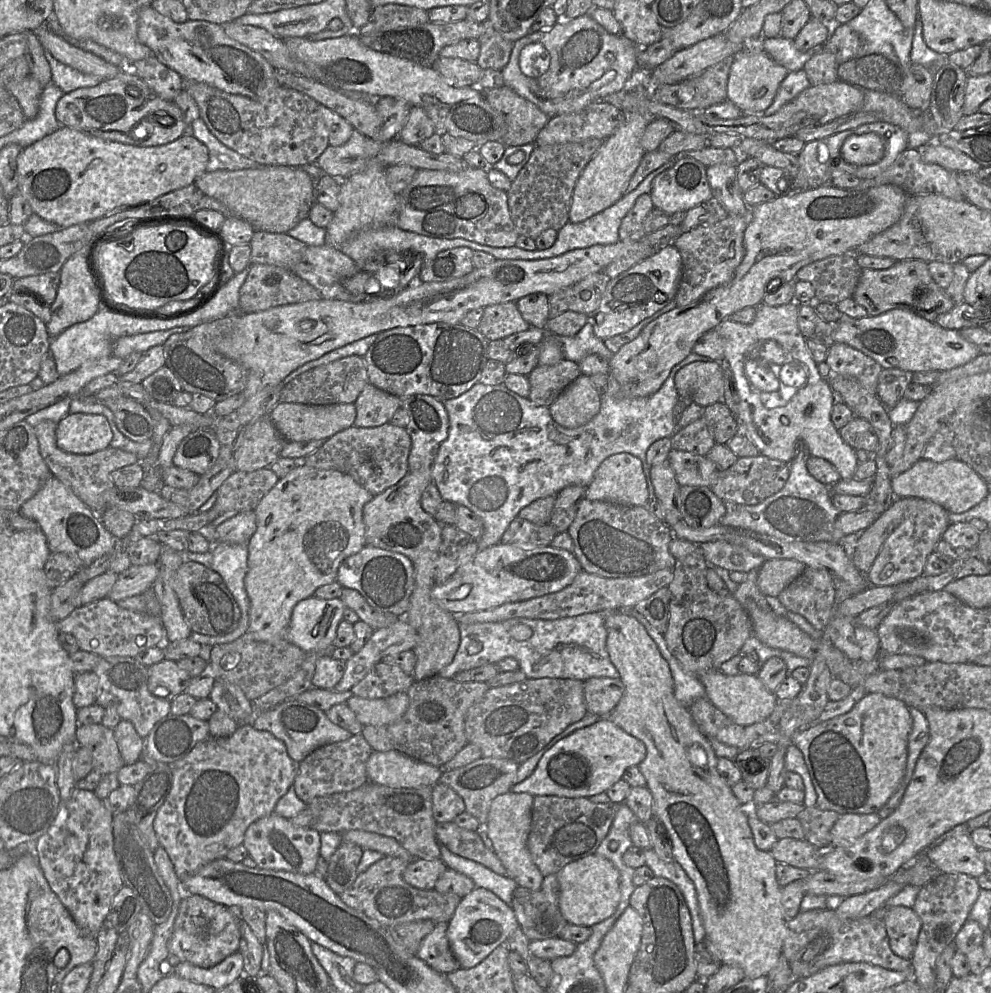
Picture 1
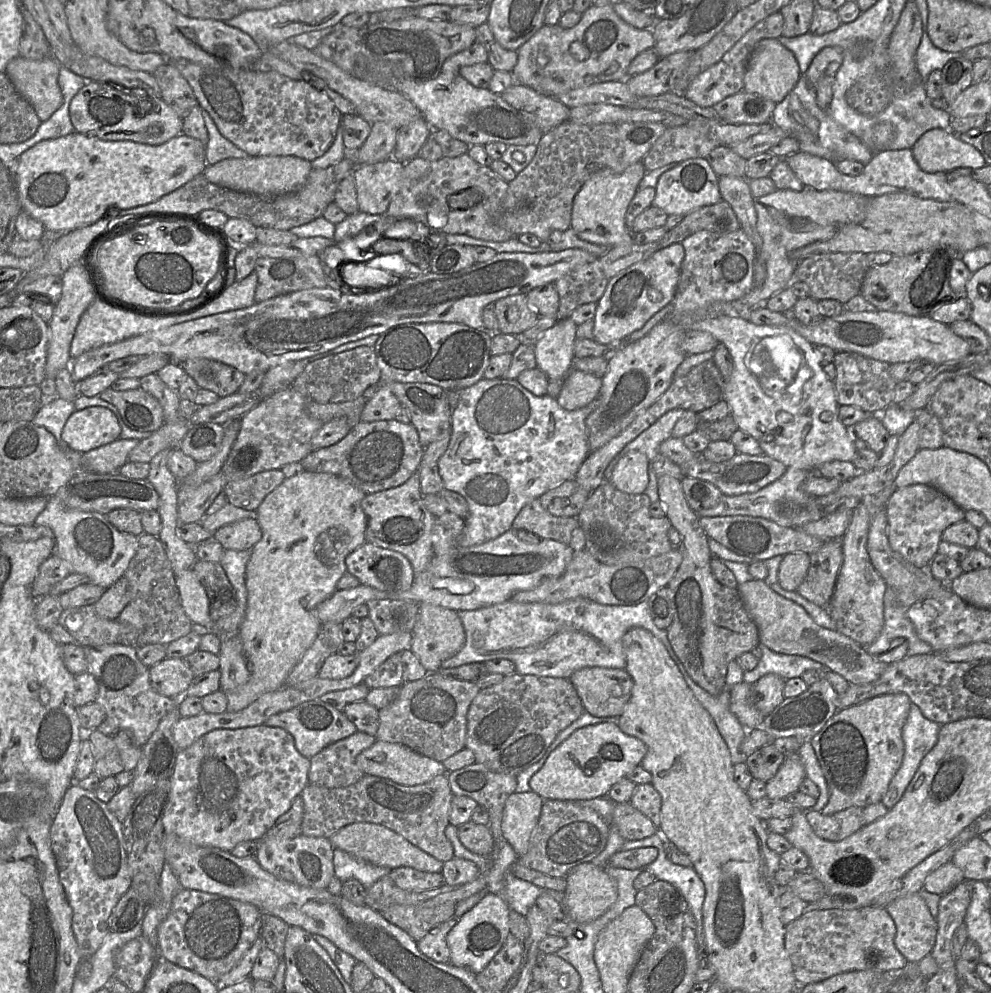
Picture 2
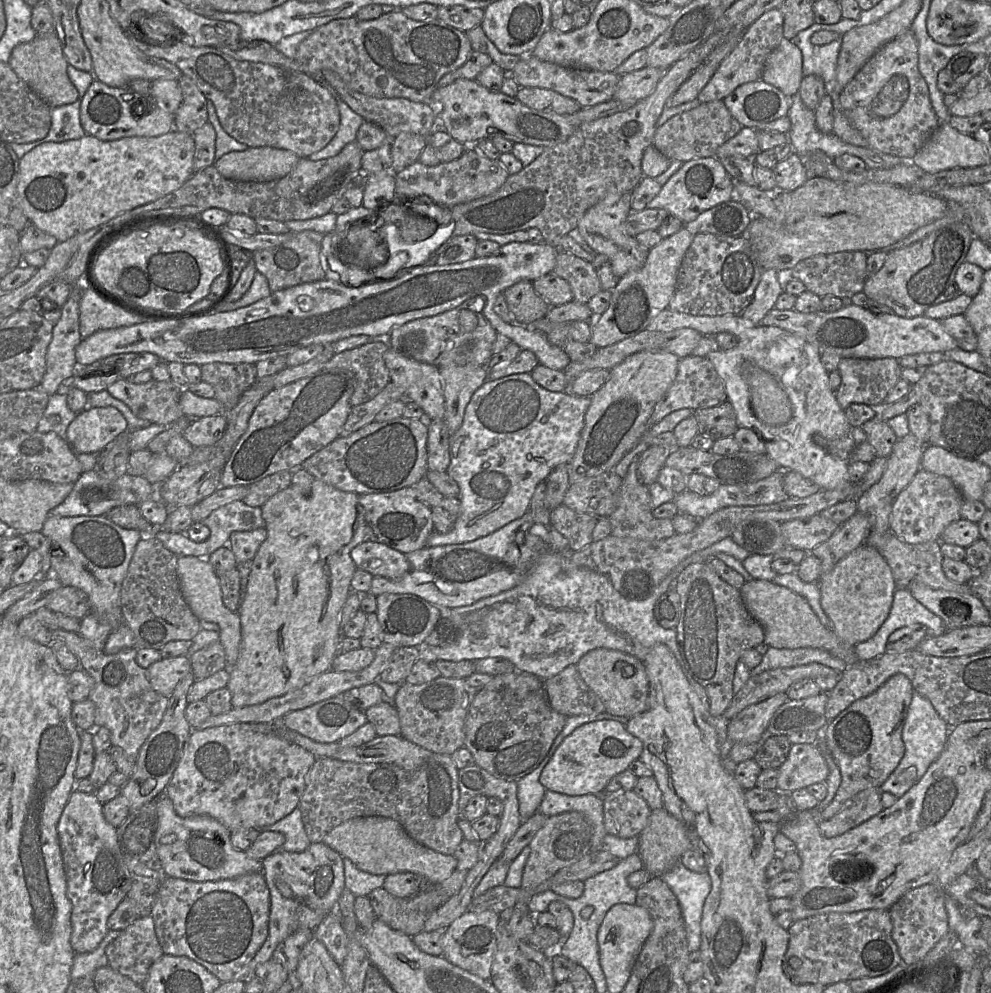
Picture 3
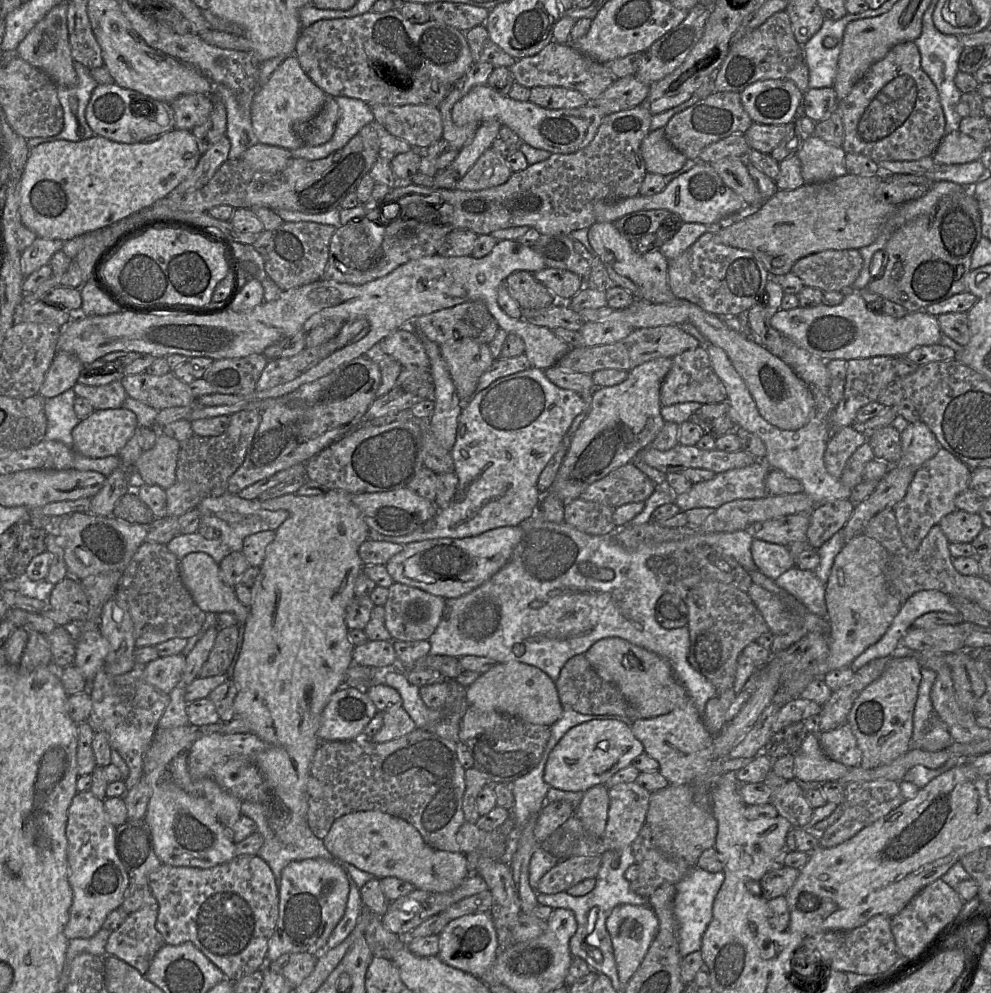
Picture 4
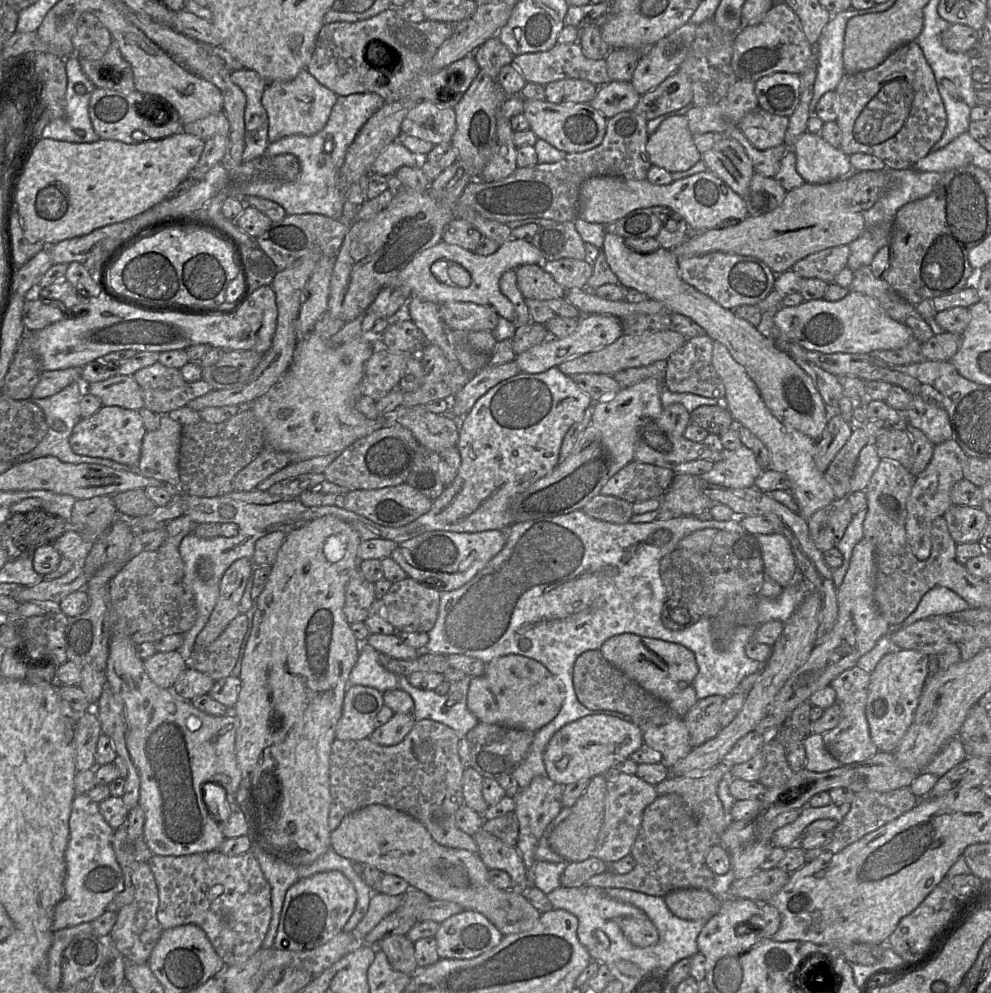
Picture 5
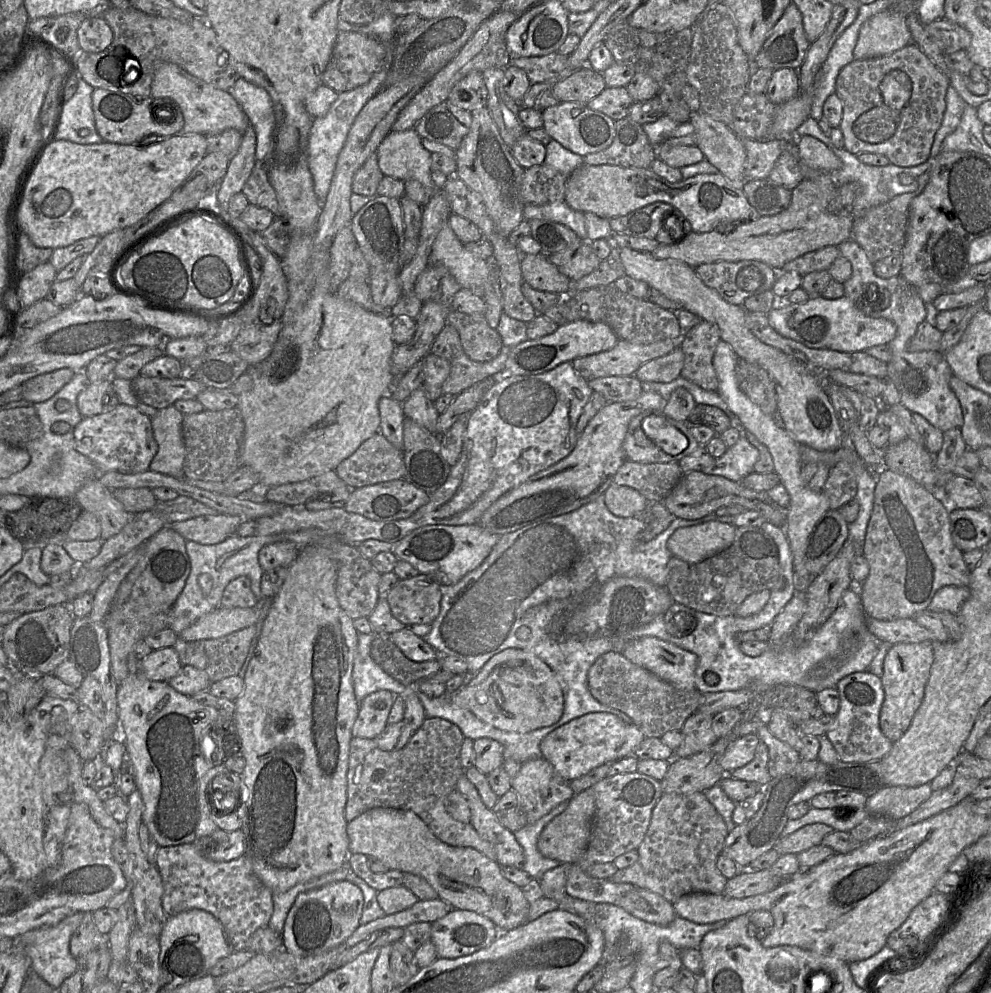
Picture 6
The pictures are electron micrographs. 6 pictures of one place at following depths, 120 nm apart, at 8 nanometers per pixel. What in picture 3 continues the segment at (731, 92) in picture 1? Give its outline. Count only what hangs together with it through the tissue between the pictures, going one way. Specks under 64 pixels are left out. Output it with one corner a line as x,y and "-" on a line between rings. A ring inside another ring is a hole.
783,38
767,57
760,80
778,88
787,97
793,97
799,92
803,79
802,65
800,49

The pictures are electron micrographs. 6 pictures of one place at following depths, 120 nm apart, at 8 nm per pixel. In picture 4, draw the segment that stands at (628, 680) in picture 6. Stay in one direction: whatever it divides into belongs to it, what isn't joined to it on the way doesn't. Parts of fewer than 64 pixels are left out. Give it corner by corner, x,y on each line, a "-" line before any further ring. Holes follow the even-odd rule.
583,654
576,655
565,663
555,685
563,710
574,710
588,715
616,714
632,720
639,719
636,709
629,704
619,688
602,679

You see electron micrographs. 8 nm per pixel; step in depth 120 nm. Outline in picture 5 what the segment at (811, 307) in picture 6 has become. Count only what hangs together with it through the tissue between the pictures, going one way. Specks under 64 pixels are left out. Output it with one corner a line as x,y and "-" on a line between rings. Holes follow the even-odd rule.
848,292
843,299
835,302
822,298
793,307
782,306
773,321
786,339
824,354
869,354
879,350
903,349
913,338
913,332
907,325
892,319
876,299
859,292

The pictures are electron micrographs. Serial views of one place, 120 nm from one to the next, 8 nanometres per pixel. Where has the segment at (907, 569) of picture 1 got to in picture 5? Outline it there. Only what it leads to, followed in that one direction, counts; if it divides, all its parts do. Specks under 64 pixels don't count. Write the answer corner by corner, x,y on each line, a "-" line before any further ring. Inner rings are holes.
952,438
934,447
933,456
926,468
915,478
906,502
906,539
914,556
926,560
931,549
931,529
933,521
943,516
953,505
951,490
954,484
964,479
964,469
968,456

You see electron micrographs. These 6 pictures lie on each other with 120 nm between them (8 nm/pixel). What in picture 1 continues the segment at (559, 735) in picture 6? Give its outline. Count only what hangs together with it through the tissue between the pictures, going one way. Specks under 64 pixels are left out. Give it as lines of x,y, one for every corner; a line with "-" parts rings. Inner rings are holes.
601,717
554,744
543,754
533,773
524,781
514,784
510,791
533,796
589,798
606,793
622,778
626,769
638,766
645,757
646,747
641,740
625,732
609,717

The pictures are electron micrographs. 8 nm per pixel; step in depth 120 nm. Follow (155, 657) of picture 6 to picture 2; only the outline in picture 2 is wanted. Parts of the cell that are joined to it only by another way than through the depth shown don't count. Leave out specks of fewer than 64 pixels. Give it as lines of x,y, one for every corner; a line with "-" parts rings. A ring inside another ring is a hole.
165,658
149,668
152,688
160,695
179,700
185,695
194,675
183,659

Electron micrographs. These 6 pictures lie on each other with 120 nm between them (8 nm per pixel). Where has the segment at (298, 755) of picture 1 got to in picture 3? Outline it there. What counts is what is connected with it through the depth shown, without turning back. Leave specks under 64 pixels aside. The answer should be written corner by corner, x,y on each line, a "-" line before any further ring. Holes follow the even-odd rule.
341,695
291,712
281,719
286,728
320,743
338,742
367,722
364,711
347,703

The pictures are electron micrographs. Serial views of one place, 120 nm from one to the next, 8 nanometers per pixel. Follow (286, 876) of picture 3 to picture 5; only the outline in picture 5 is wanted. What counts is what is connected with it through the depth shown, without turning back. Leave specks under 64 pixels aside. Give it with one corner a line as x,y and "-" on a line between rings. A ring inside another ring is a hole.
340,871
321,872
300,879
286,892
273,947
281,951
304,951
323,946
342,932
356,902
353,883

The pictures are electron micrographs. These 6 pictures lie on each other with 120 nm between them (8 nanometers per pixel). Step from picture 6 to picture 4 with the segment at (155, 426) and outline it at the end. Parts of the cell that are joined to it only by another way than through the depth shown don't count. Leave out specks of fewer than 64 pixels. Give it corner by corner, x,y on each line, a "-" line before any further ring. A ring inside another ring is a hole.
159,431
153,448
142,452
134,466
134,471
143,484
167,489
177,482
176,467
180,445
179,441

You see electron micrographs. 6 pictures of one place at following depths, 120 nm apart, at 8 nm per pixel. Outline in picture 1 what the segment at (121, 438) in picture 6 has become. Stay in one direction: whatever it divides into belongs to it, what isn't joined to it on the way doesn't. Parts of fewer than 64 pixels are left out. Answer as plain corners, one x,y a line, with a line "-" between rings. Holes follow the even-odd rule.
74,413
63,417
56,428
58,447
72,454
92,454
110,446
113,432
105,416

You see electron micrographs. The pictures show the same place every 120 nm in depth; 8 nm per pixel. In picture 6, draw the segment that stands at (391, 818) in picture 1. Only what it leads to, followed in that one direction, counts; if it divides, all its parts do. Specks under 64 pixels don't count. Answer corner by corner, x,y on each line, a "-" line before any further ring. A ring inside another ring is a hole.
439,717
426,718
421,727
413,733
408,743
397,751
379,749
374,739
352,737
347,771
346,821
350,822
363,812
375,807
411,810
426,823
433,834
442,842
450,846
472,847
491,860
496,860
493,845
483,839
471,823
455,820
445,808
447,795
456,789
459,777
465,773
460,761
463,739
464,735
457,725

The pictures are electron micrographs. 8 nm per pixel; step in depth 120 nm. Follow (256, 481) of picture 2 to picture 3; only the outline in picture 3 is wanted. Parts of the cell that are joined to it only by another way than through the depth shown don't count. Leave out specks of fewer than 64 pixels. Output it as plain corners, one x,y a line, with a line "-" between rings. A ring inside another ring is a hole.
282,470
248,486
242,501
251,507
261,507
273,495
292,485
292,471

